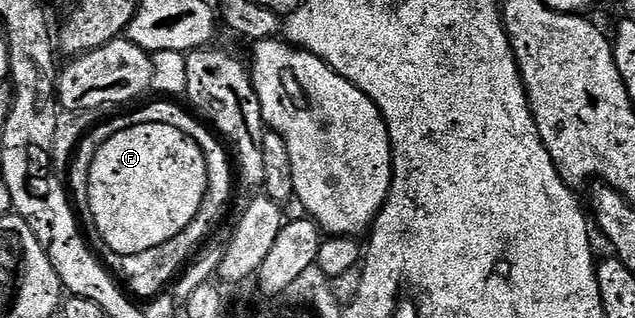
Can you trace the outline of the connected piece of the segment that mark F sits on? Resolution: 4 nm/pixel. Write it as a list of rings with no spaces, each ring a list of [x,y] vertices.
[[[156,120],[151,124],[127,128],[102,144],[99,152],[95,152],[95,160],[89,169],[87,205],[93,226],[117,256],[147,252],[147,248],[167,244],[167,240],[179,236],[179,232],[195,220],[205,199],[209,175],[207,160],[199,144],[195,144],[195,140],[179,128],[171,128],[171,124]]]

